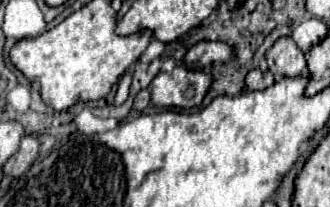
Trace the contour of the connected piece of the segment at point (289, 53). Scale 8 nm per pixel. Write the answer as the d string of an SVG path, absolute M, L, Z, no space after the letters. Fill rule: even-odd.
M284 36L280 38L268 52L266 52L270 72L276 78L286 78L286 76L300 76L306 70L306 58L302 50L294 44L292 38Z

